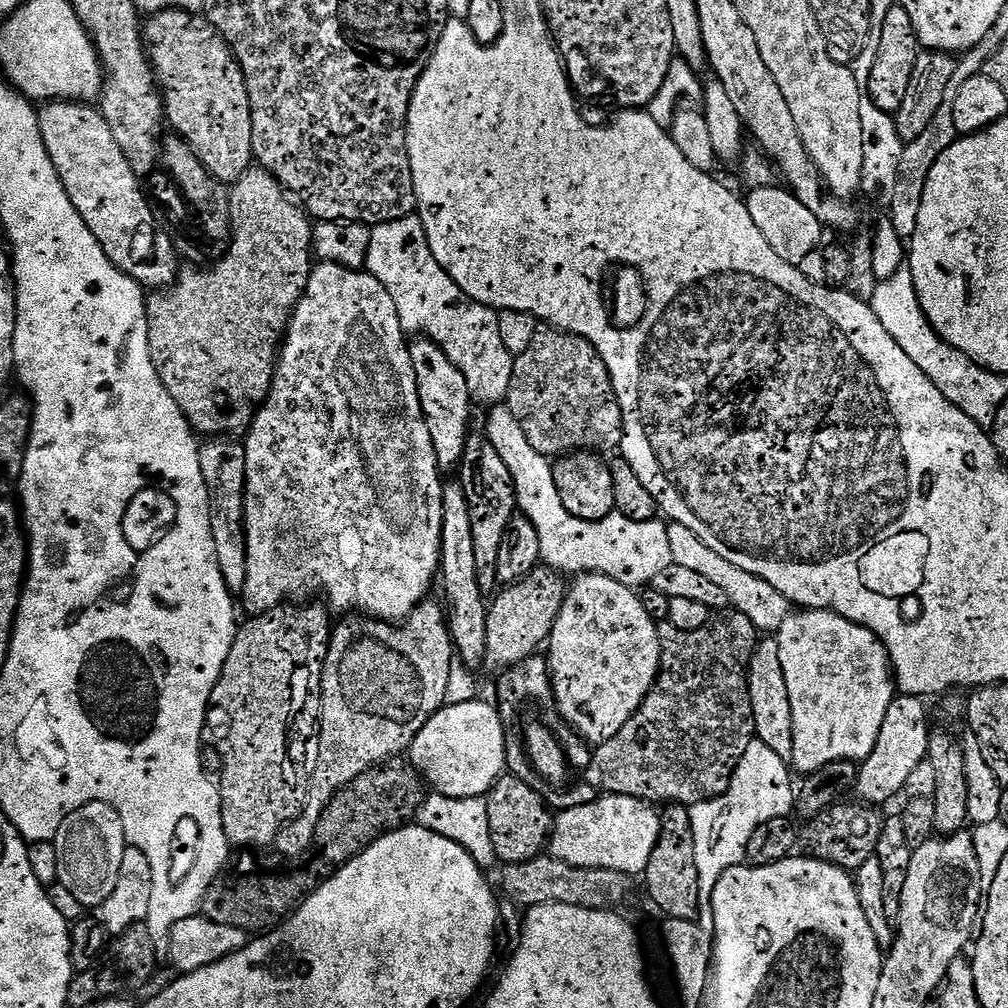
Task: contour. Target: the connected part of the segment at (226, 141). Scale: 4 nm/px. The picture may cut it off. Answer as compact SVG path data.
M167 8L165 12L153 12L143 21L142 35L152 71L164 98L164 114L171 131L188 141L194 154L206 166L208 173L225 186L236 183L242 174L253 167L252 115L244 75L236 55L220 37L218 30L203 15L183 12L181 8Z

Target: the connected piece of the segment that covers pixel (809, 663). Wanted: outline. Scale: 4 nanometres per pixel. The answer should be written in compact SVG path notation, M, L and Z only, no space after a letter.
M796 610L784 619L780 628L776 629L774 639L778 646L778 662L782 668L782 678L784 679L782 692L786 697L786 703L790 706L790 718L792 719L791 767L797 773L807 774L816 772L828 763L838 762L839 760L859 762L866 759L874 748L874 742L878 738L878 730L882 726L882 718L885 717L886 710L890 706L894 695L894 684L890 679L890 665L886 659L886 652L880 641L876 639L875 634L864 627L863 624L856 624L831 610Z

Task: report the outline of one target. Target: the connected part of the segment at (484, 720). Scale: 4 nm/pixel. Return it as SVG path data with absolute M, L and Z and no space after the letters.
M477 698L462 705L445 704L443 708L439 708L426 722L426 726L418 730L410 749L410 763L420 773L425 785L454 800L487 797L488 791L506 772L504 724L496 713L497 705L483 704L482 700Z

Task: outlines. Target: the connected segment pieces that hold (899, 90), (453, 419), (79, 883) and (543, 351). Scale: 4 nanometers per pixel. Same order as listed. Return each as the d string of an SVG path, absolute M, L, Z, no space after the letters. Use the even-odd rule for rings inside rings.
M893 6L885 10L881 16L871 17L870 28L872 24L872 49L868 52L868 65L864 68L864 80L862 76L862 96L865 101L868 100L871 106L877 112L895 113L900 106L900 97L908 86L908 71L912 68L912 62L916 58L918 51L918 41L916 32L912 28L910 16L906 10L899 6Z
M413 339L409 343L408 353L414 366L424 421L434 442L434 454L441 469L448 470L452 467L455 469L464 453L464 443L470 435L468 419L472 416L472 408L474 409L474 401L468 392L466 378L462 378L462 370L458 370L458 366L454 366L454 362L446 358L444 351L433 340Z
M90 802L76 808L58 826L54 841L58 854L58 883L66 886L85 910L100 907L110 894L114 894L114 882L118 882L118 869L122 867L122 854L126 847L122 818L109 804Z
M547 326L537 330L530 346L514 357L506 407L512 411L514 418L518 418L526 438L530 438L530 446L549 458L582 451L604 454L607 448L619 449L624 436L622 410L618 406L606 362L602 362L588 340Z

